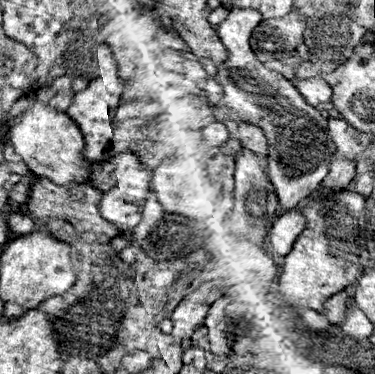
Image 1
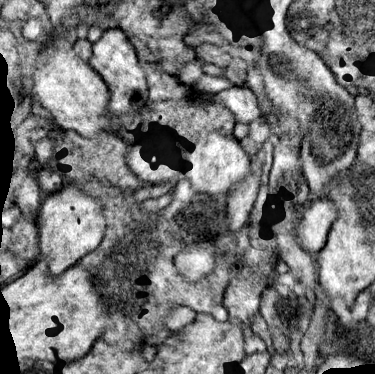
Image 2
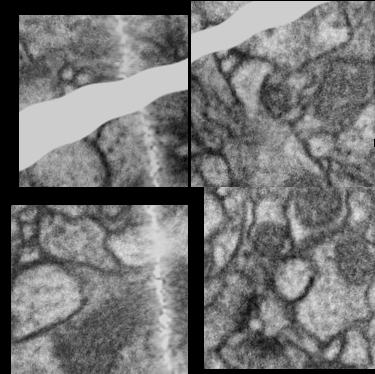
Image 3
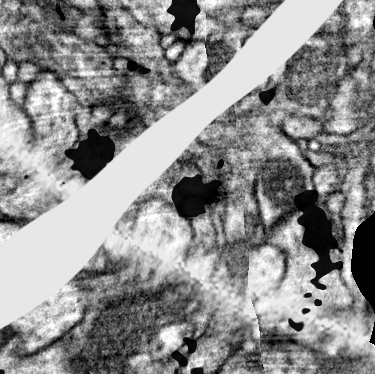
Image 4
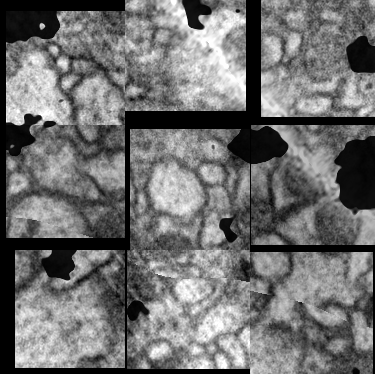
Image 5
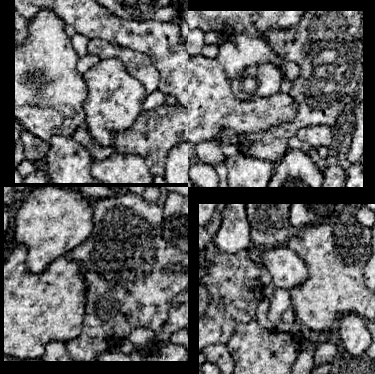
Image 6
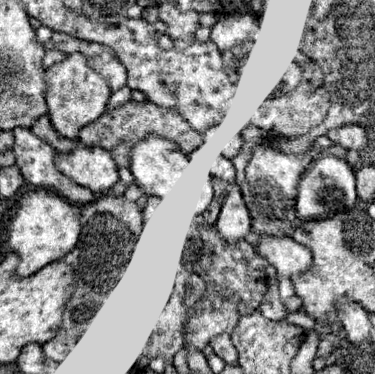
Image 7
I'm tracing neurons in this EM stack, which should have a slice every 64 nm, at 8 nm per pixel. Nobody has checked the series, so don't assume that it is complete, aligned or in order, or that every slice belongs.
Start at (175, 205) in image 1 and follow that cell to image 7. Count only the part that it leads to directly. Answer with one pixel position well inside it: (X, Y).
(161, 169)

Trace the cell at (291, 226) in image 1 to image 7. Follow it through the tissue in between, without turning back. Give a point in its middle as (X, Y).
(288, 257)

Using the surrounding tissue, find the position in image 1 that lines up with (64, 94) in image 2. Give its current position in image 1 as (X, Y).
(37, 141)

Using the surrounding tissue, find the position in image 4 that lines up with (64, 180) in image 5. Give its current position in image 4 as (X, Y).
(30, 207)

